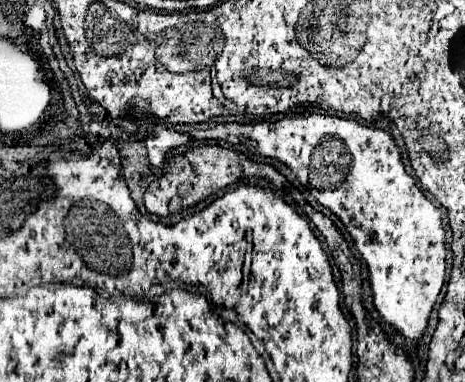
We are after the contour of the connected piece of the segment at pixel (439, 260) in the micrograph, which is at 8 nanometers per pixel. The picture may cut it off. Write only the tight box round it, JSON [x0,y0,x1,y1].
[144,115,447,341]

